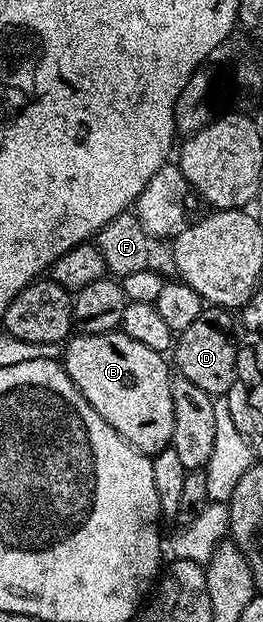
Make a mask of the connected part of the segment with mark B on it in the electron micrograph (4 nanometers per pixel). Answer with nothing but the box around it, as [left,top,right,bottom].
[63,332,175,458]

